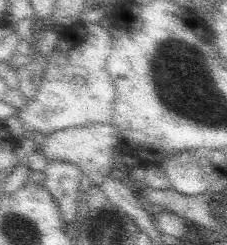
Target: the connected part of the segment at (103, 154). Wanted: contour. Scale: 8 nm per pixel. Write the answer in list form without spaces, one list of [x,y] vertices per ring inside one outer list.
[[[94,123],[94,125],[80,125],[80,127],[70,127],[70,129],[62,129],[54,135],[48,135],[42,143],[42,147],[36,151],[40,151],[48,161],[68,161],[72,165],[78,165],[84,173],[84,177],[90,179],[90,185],[98,185],[102,187],[104,185],[104,179],[116,169],[116,151],[118,151],[118,143],[120,143],[120,135],[118,135],[118,129],[112,125],[112,123]]]

